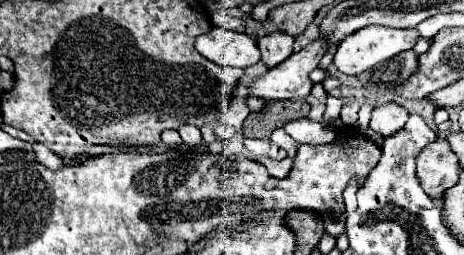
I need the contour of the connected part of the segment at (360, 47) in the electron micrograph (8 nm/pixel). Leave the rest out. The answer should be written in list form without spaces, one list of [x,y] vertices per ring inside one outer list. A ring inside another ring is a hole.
[[[365,27],[341,41],[333,63],[341,73],[359,75],[405,49],[413,49],[417,37],[417,29]]]

